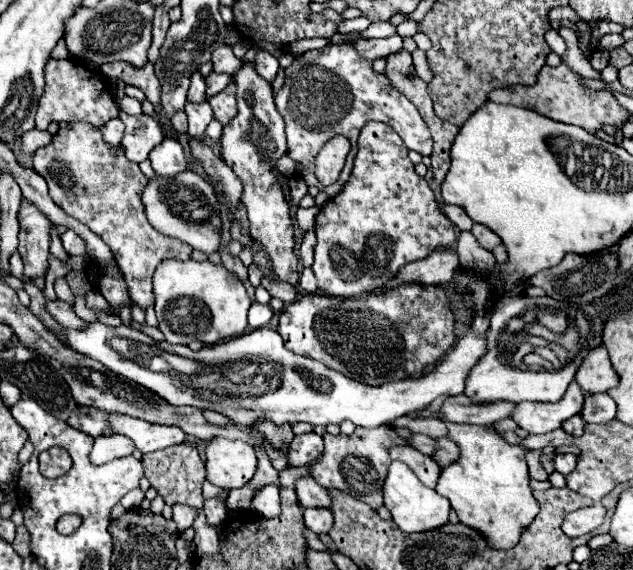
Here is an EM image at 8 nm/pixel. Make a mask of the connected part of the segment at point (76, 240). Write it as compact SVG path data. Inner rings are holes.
M66 230L60 238L62 238L62 244L64 244L64 250L66 250L70 256L74 256L74 254L86 254L86 244L84 244L84 240L82 240L78 234L74 234L72 230Z

